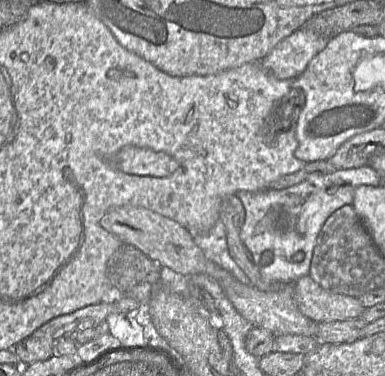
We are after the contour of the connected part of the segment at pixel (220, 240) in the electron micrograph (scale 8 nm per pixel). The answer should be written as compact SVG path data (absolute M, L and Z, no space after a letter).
M221 219L211 230L205 234L195 234L193 238L208 259L229 271L242 283L252 285L249 276L240 268L229 252L226 227Z

